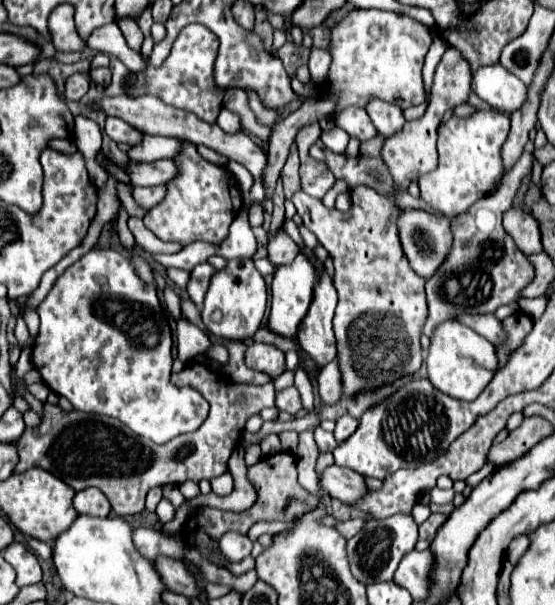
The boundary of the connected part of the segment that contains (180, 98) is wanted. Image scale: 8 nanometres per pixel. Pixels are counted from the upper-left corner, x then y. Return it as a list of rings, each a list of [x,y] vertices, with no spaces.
[[[194,23],[184,27],[178,39],[174,41],[168,59],[160,67],[152,67],[150,61],[146,59],[146,69],[126,77],[126,95],[128,97],[156,95],[166,105],[190,111],[206,123],[216,123],[224,99],[224,89],[220,89],[214,81],[214,61],[218,55],[218,45],[220,45],[218,37],[204,25]]]

